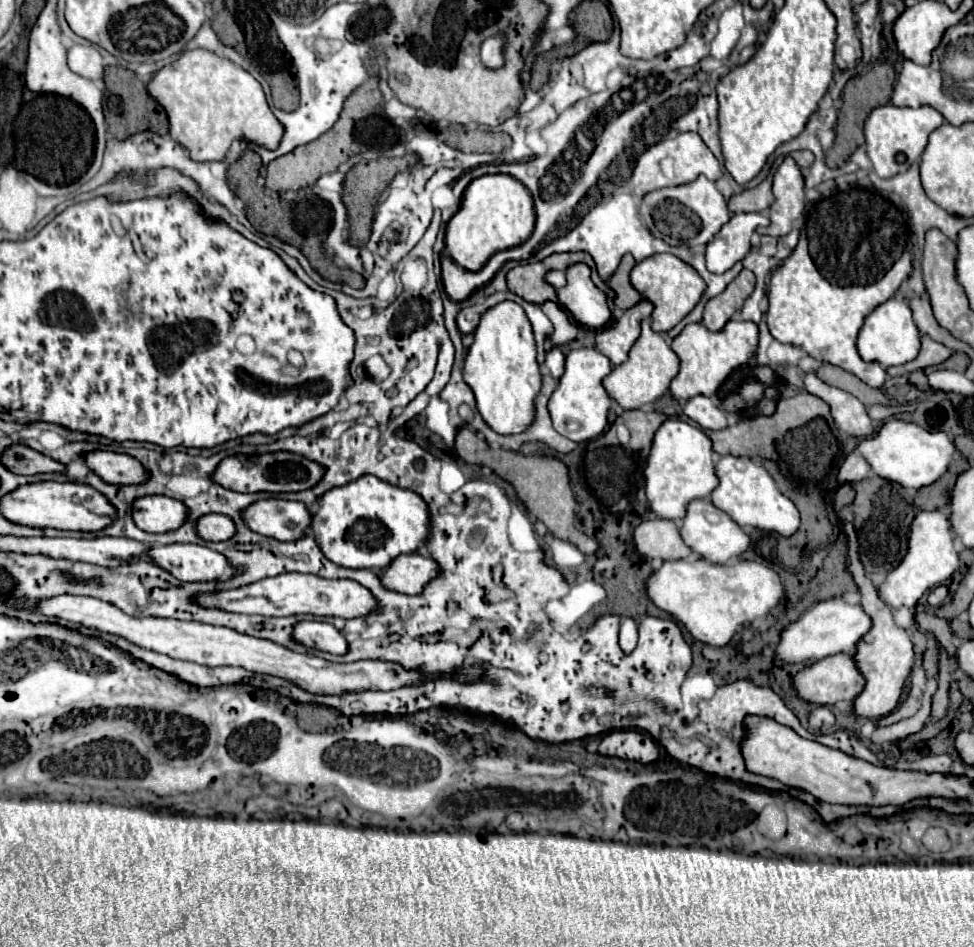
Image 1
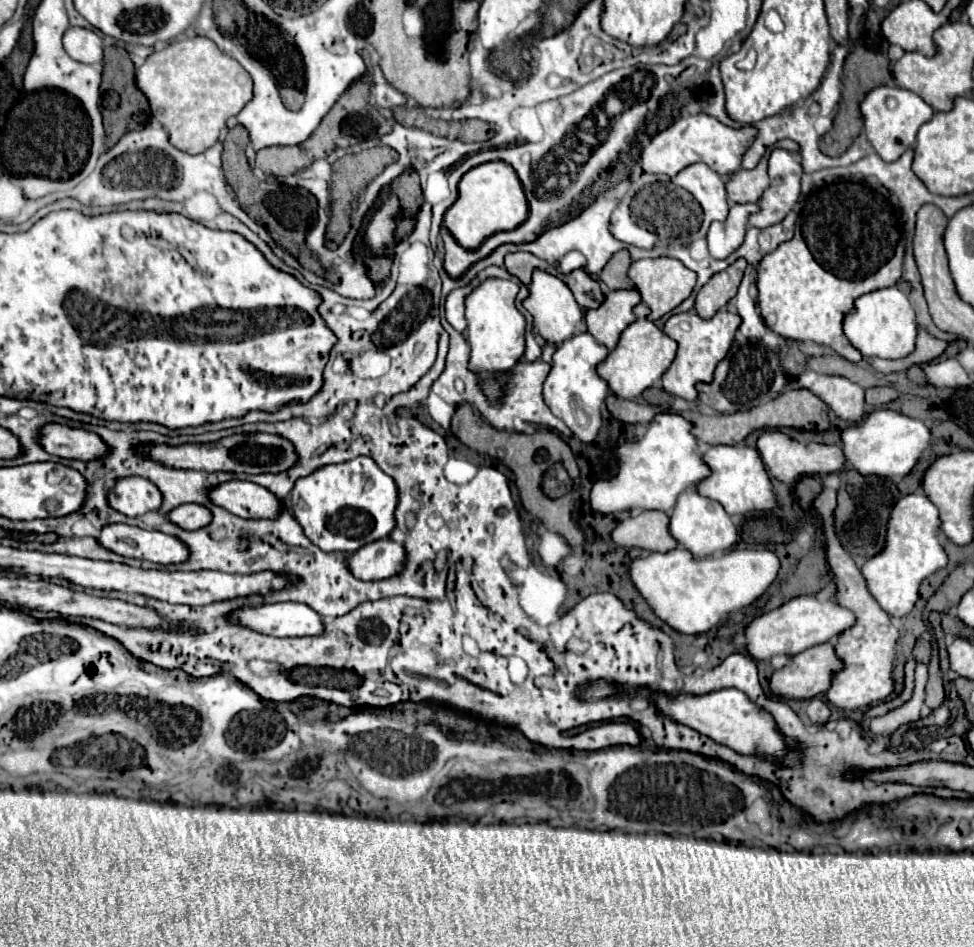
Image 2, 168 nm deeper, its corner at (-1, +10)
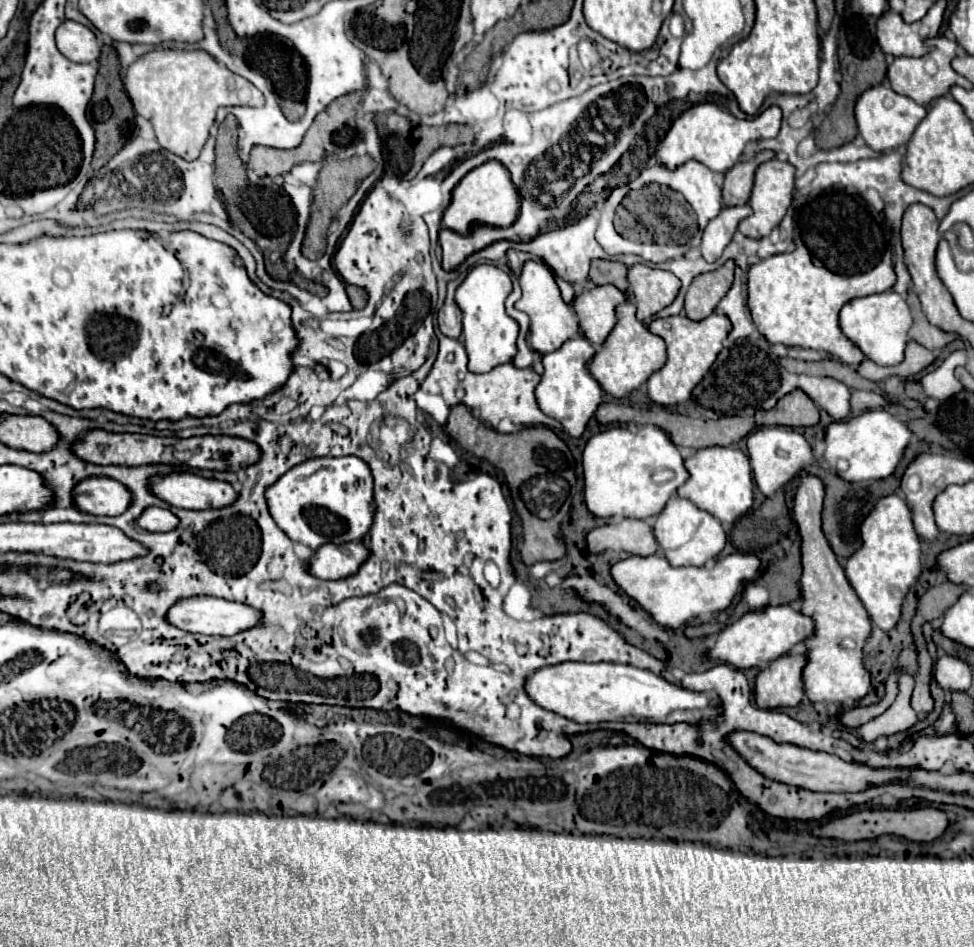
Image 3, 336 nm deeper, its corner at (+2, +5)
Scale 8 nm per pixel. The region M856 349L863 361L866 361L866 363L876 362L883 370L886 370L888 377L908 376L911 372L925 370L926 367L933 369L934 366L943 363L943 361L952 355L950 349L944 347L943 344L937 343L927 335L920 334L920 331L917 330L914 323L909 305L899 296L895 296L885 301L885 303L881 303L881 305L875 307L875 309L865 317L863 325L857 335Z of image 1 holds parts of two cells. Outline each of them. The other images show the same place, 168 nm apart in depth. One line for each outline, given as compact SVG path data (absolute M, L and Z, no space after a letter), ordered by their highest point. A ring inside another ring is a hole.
M895 296L875 307L865 317L857 335L856 349L863 361L876 362L886 370L888 367L904 365L915 359L921 346L920 336L909 305L901 297Z
M927 335L920 336L921 346L915 359L904 365L891 366L886 369L888 377L908 376L911 372L925 370L926 367L933 369L934 366L943 363L952 352L943 344L937 343Z

